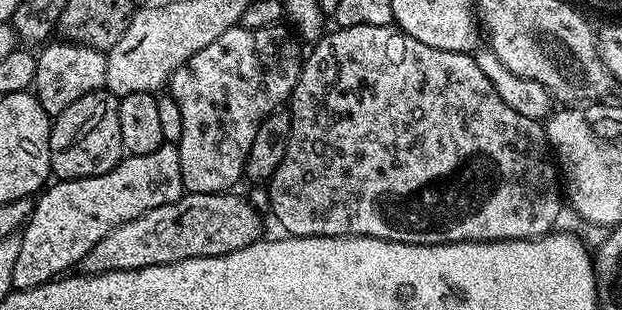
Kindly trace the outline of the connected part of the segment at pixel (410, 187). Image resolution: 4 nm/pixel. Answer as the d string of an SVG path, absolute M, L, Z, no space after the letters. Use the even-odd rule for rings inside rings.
M396 24L392 25L356 25L355 27L334 28L334 33L326 32L319 41L312 46L313 54L304 58L301 73L297 76L297 86L287 102L287 116L289 118L289 142L285 145L285 154L272 177L267 182L269 188L269 205L273 208L273 217L282 225L284 232L290 237L374 237L384 241L398 241L408 245L443 245L450 241L532 241L535 237L543 237L554 228L557 216L563 209L563 197L557 194L553 187L553 173L549 170L549 161L545 158L547 153L547 138L541 121L527 119L527 115L519 115L519 111L507 107L503 99L491 87L491 83L485 75L478 73L477 62L468 53L456 53L455 51L443 51L435 47L427 47L427 43L419 43L419 39L411 39Z

